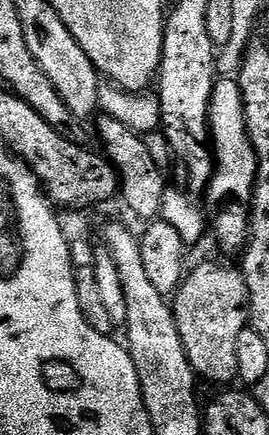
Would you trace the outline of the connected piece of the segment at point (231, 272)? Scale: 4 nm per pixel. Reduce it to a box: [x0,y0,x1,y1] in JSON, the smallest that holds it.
[171,262,250,388]

